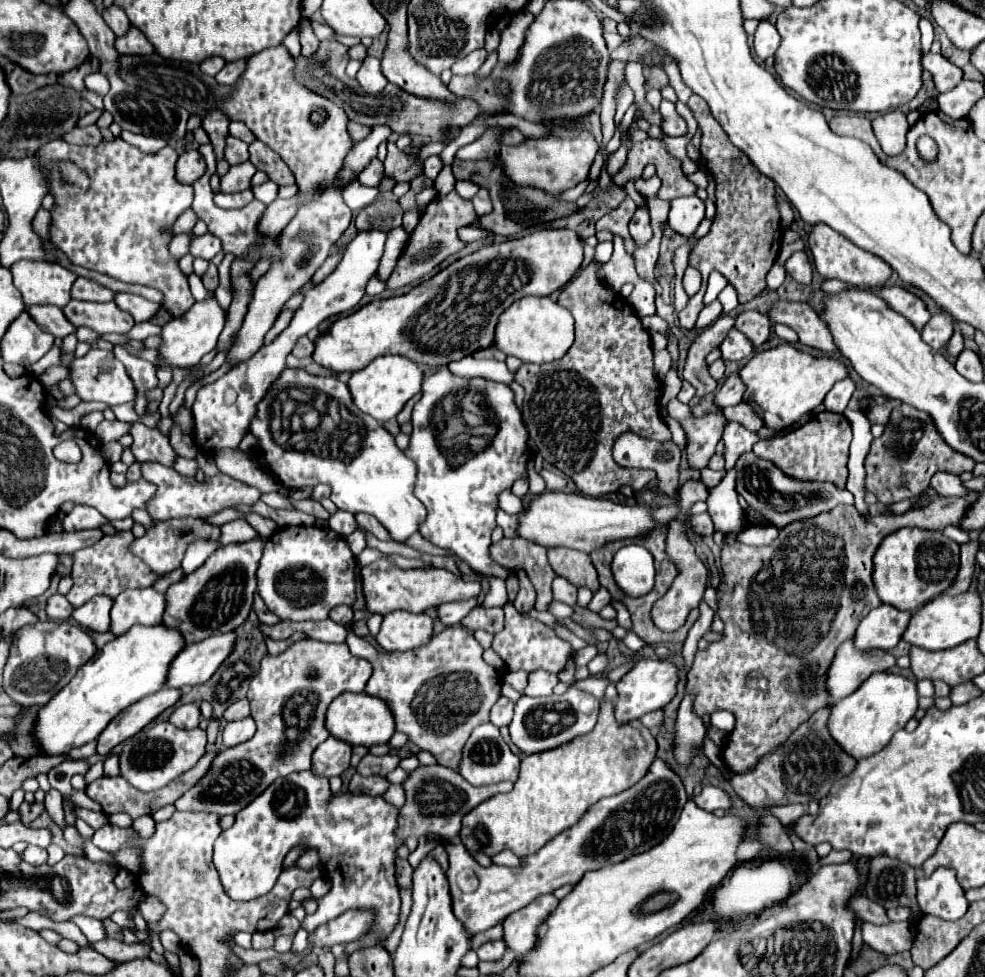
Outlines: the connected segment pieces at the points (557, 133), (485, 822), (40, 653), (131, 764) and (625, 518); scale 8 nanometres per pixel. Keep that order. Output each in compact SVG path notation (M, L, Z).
M553 127L553 135L547 139L527 139L519 147L501 147L501 159L507 177L515 185L531 185L543 189L545 193L559 195L589 175L597 151L599 143L593 139L593 135L585 131L567 131L565 127Z
M603 701L599 711L599 721L593 727L593 731L575 737L573 741L567 741L565 745L559 745L557 749L549 749L545 753L533 753L523 757L521 761L521 773L511 793L495 795L481 805L477 805L473 811L465 815L463 829L461 829L461 841L467 847L467 851L483 851L489 857L497 855L503 849L511 849L515 855L525 857L531 853L537 853L547 841L551 841L561 831L569 829L579 821L579 817L599 799L617 795L631 785L635 785L637 779L641 779L649 765L653 763L657 753L657 741L651 735L651 731L639 723L617 723L613 715L613 703Z
M39 621L35 625L27 625L13 637L9 661L5 665L5 693L9 693L11 699L23 707L45 705L53 693L59 693L75 677L77 669L95 653L97 647L91 635L77 625L63 621Z
M169 721L155 723L151 729L137 733L123 743L123 749L119 753L119 775L139 791L155 791L189 771L205 755L205 747L207 735L199 727L183 731Z
M545 491L537 495L529 503L529 507L517 513L517 517L519 537L539 543L543 547L571 547L585 553L589 553L589 549L597 549L597 545L605 545L605 541L633 539L657 527L657 523L651 517L651 511L645 507L629 507L613 503L609 499L595 499L579 493L561 491Z

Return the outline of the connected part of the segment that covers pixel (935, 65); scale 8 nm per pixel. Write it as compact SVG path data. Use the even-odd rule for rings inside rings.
M930 51L923 54L921 65L923 65L923 69L933 73L933 81L935 81L935 87L939 93L951 91L963 79L963 71L959 67L955 67L951 61L947 61L943 55L937 55L937 53Z

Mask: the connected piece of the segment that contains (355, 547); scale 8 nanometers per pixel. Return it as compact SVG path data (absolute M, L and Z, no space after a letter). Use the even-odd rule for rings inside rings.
M355 531L353 535L349 535L347 537L347 541L349 541L349 547L351 547L351 551L355 553L355 555L359 555L363 549L365 549L365 545L367 545L367 539L365 539L365 531Z

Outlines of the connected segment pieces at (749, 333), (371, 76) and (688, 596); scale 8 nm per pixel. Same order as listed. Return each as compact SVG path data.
M741 311L737 315L737 323L735 329L741 331L751 343L753 347L761 347L771 333L771 321L767 315L759 313L759 311Z
M365 57L363 67L357 73L357 81L367 93L379 93L387 85L385 75L381 73L381 65L377 57Z
M671 521L669 523L669 533L667 533L667 553L669 557L673 557L673 561L677 561L677 567L681 569L681 573L675 577L673 585L669 587L669 591L665 593L665 597L661 597L657 601L657 605L653 605L651 617L653 623L661 629L661 631L677 631L679 627L683 627L687 615L691 609L699 607L703 601L703 591L707 587L707 567L703 565L703 561L697 557L695 547L691 545L691 541L687 539L687 523L681 521Z

